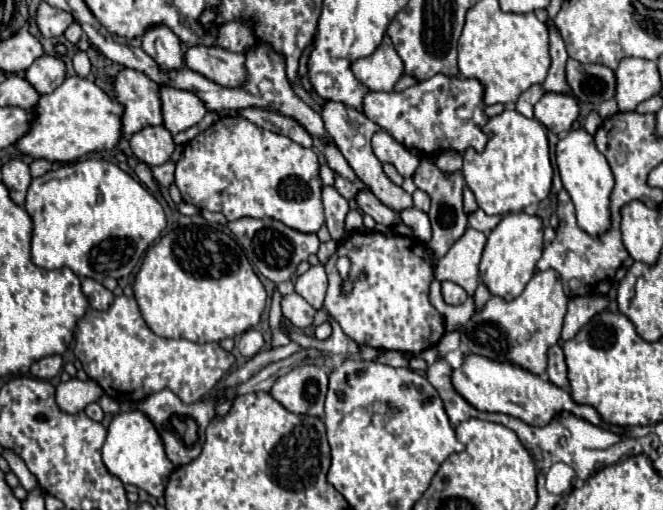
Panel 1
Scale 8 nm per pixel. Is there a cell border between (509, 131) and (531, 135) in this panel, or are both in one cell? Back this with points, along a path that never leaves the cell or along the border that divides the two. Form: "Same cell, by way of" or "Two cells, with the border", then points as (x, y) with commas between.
Same cell, by way of (516, 127)

